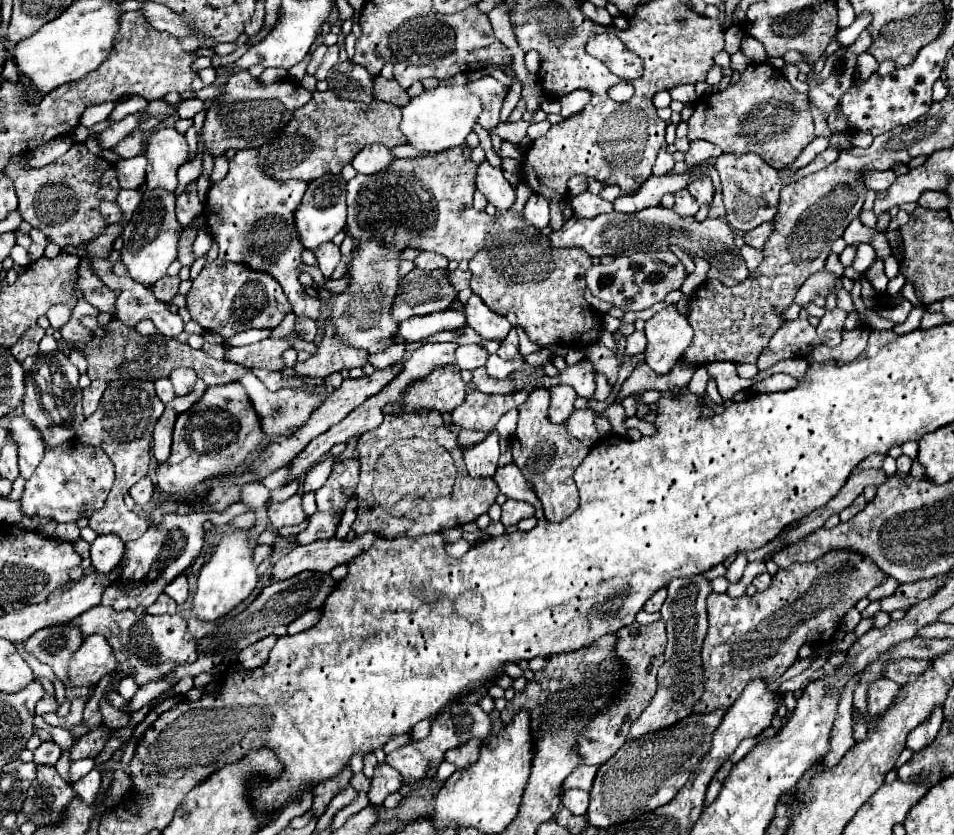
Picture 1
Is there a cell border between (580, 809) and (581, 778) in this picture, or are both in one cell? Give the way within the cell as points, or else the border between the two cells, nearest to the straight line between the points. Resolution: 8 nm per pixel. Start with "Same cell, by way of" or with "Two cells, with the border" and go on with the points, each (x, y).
Two cells, with the border (561, 794), (564, 794), (566, 791), (575, 788), (583, 789), (584, 791), (590, 792)

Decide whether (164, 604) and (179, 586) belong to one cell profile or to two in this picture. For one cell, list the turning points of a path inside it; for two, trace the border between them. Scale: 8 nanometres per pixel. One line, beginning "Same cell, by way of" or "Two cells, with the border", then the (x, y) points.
Two cells, with the border (164, 592), (177, 603), (177, 606), (179, 608)

